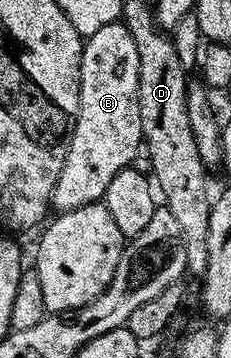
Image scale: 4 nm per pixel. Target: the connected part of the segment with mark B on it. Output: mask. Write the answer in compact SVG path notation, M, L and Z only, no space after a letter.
M122 21L102 25L102 29L87 36L83 44L84 52L80 54L80 104L76 124L72 130L62 173L58 173L58 181L52 190L51 206L57 212L78 209L87 203L103 200L106 185L110 185L110 181L114 179L114 173L118 173L123 167L133 166L132 158L142 151L144 130L138 109L138 45L134 45L130 29L126 29Z

